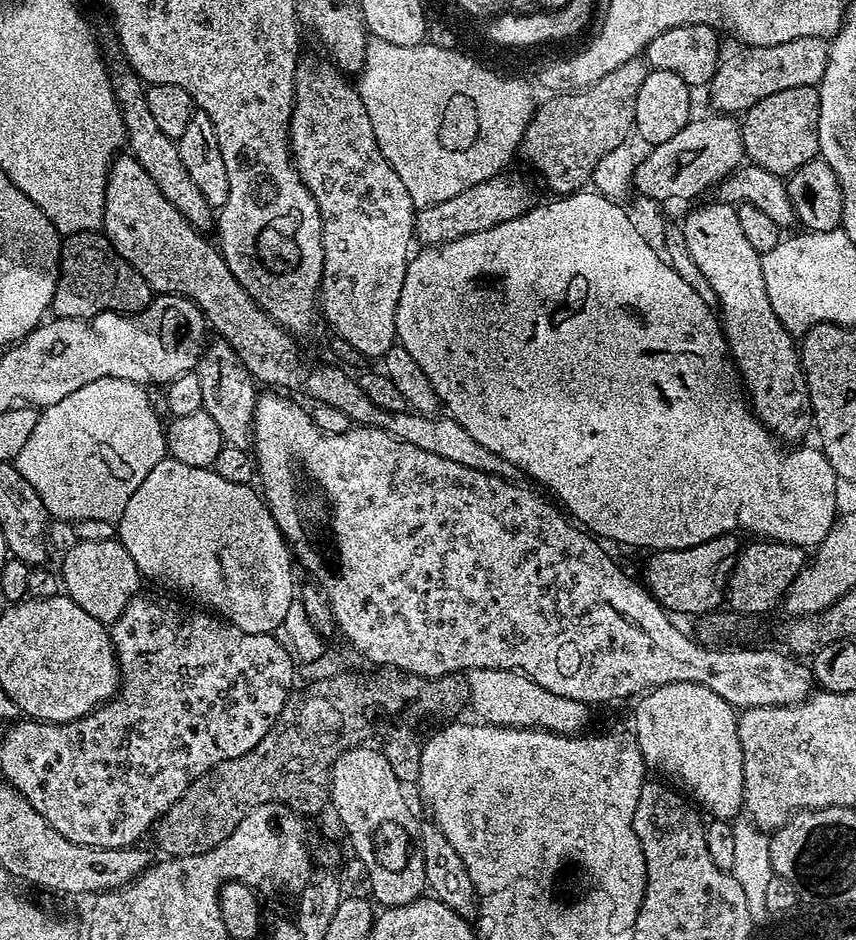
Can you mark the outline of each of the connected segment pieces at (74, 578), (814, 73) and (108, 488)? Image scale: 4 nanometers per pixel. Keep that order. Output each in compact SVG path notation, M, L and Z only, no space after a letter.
M119 539L106 542L73 543L73 548L64 556L64 565L58 568L62 588L67 596L86 614L90 614L105 626L110 626L120 616L129 600L141 591L142 577L134 566L134 558L120 545Z
M800 36L778 46L737 47L737 52L729 56L727 53L721 59L714 78L706 85L711 111L716 114L744 114L754 105L764 103L770 94L778 94L794 86L817 87L828 65L829 47L829 41L818 36Z
M98 378L98 382L86 382L86 386L62 398L62 402L54 402L54 406L40 412L34 431L14 463L22 478L26 478L38 492L49 517L60 522L86 518L119 521L134 490L142 486L146 474L150 474L150 470L154 470L166 456L162 420L160 424L144 392L147 391L141 385L122 378Z

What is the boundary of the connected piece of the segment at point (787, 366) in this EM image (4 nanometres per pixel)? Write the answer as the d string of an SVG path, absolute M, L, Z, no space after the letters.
M723 202L715 203L694 209L682 220L690 258L694 258L716 295L726 352L738 373L751 411L773 437L800 440L810 432L814 417L808 402L808 383L800 369L797 341L793 333L784 329L778 314L774 314L774 306L770 306L762 278L761 253L756 252L746 234L742 234L736 208Z

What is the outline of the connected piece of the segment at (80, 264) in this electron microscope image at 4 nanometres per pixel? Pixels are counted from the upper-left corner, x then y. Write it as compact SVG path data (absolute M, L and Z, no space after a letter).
M93 230L91 232L69 232L63 237L60 245L60 277L56 279L56 289L54 290L54 298L52 299L51 311L60 318L74 318L75 320L89 320L91 316L97 316L103 312L122 312L131 314L133 312L141 312L143 308L147 308L148 303L154 299L152 287L146 282L146 278L142 278L142 274L138 274L132 269L132 265L127 264L119 254L114 250L114 246L108 241L103 231Z

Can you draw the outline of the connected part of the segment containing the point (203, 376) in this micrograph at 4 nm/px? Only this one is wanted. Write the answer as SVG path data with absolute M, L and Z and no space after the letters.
M212 338L201 351L200 360L194 370L198 374L199 384L202 385L202 410L210 414L210 418L214 418L225 444L248 448L258 388L242 358L238 358L236 351L225 340Z

